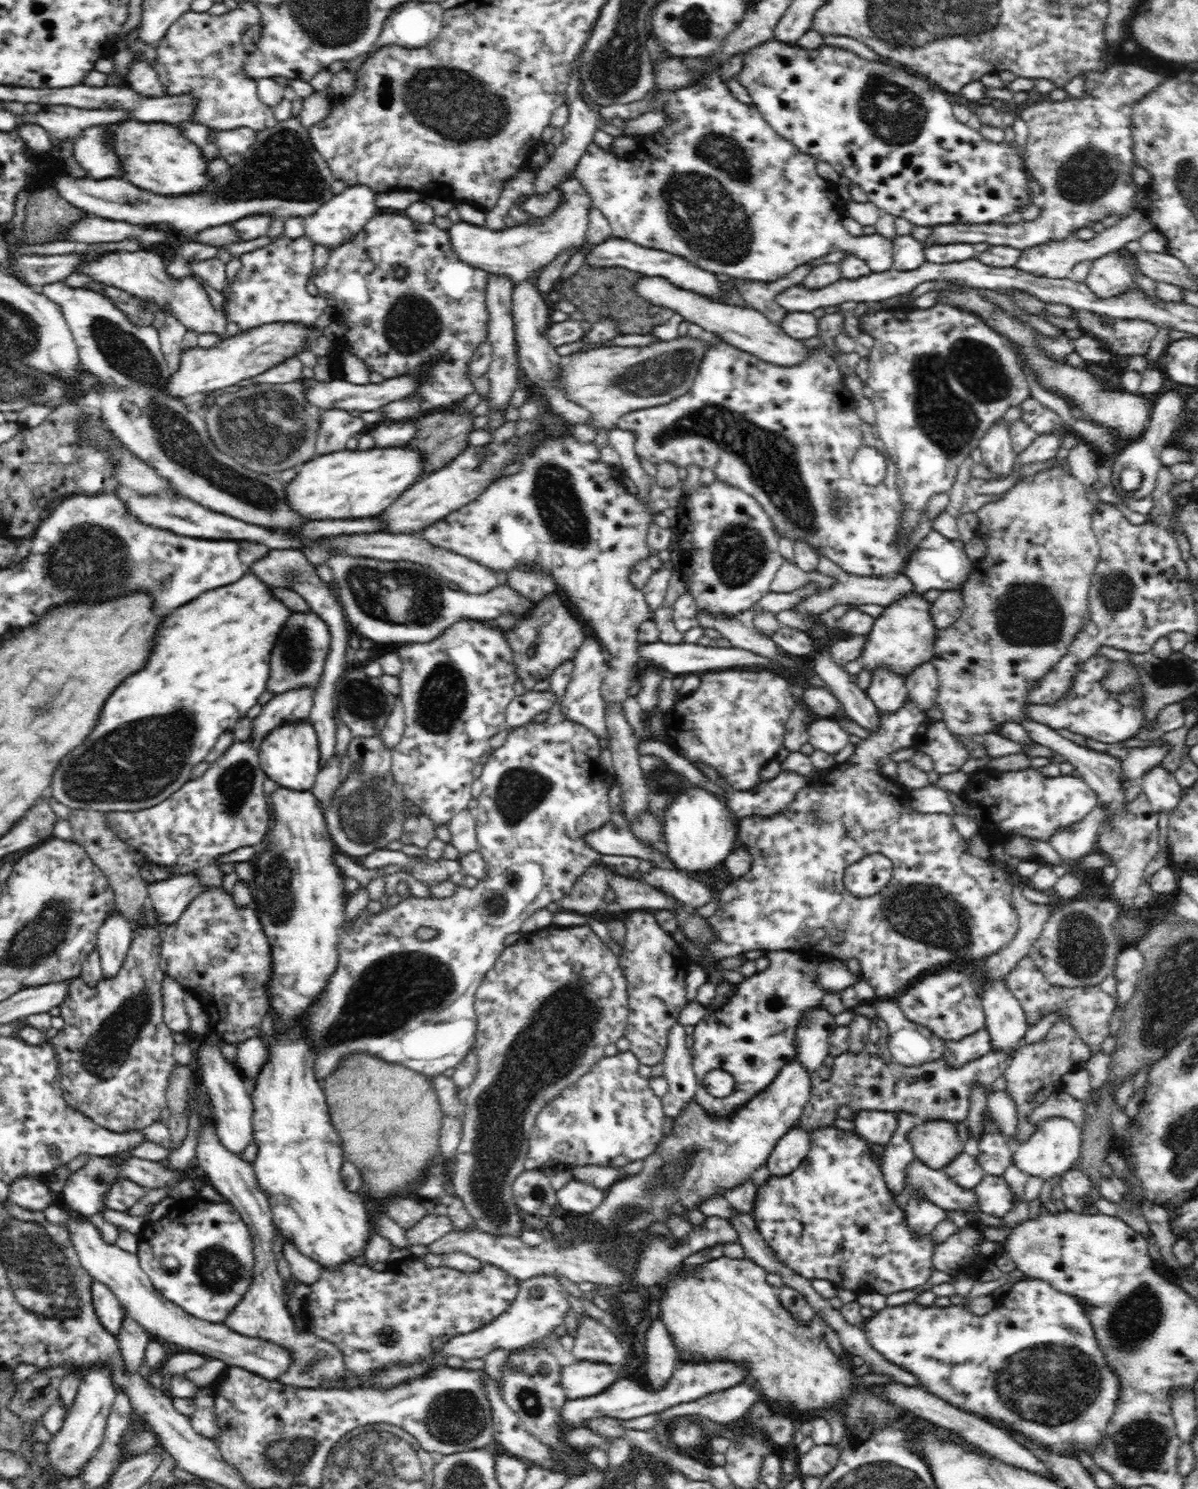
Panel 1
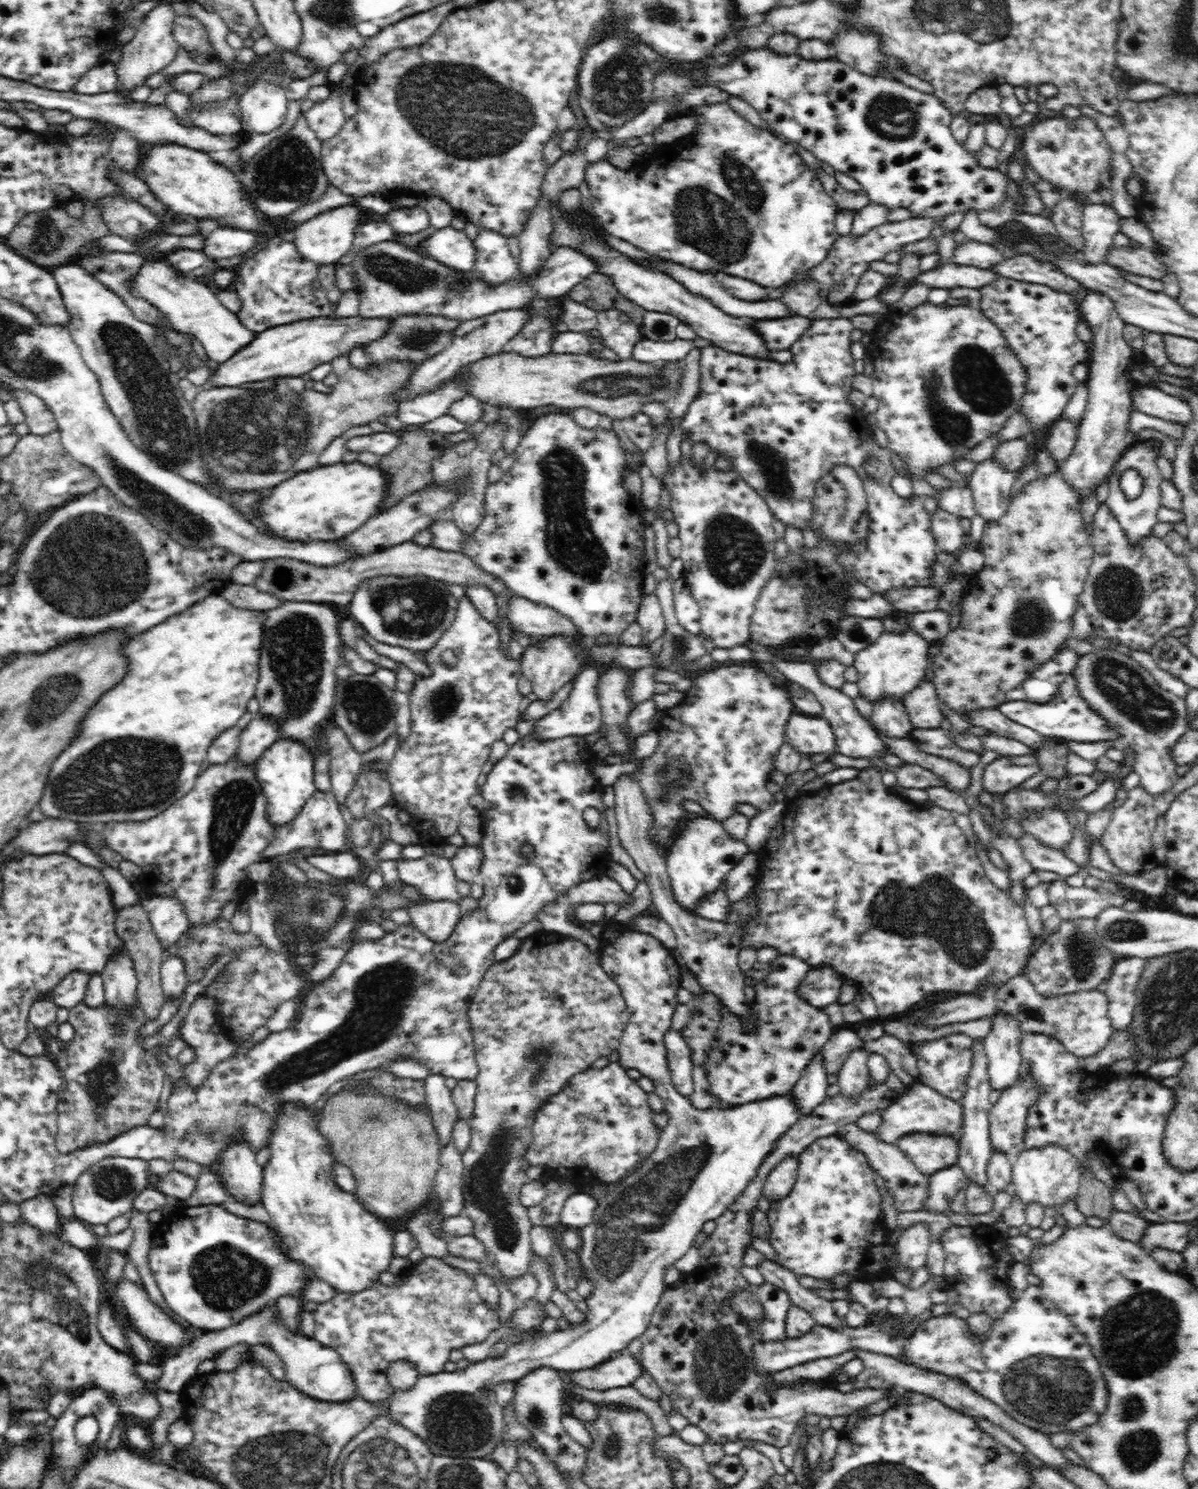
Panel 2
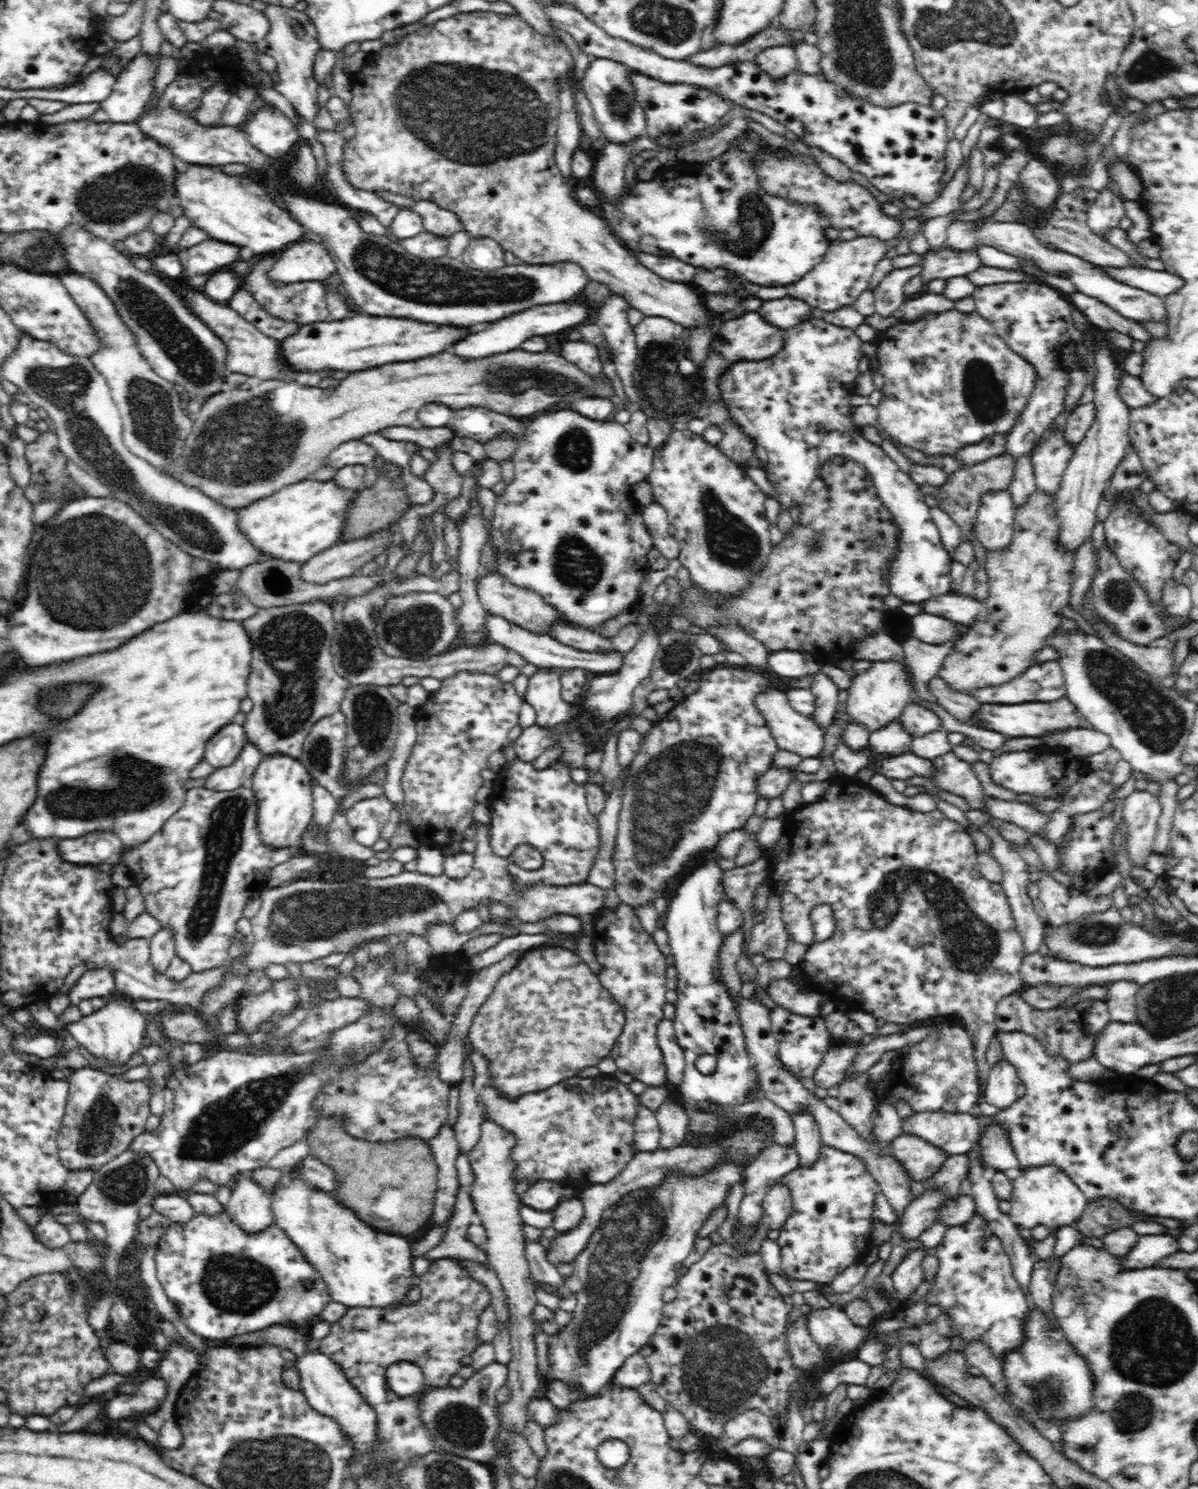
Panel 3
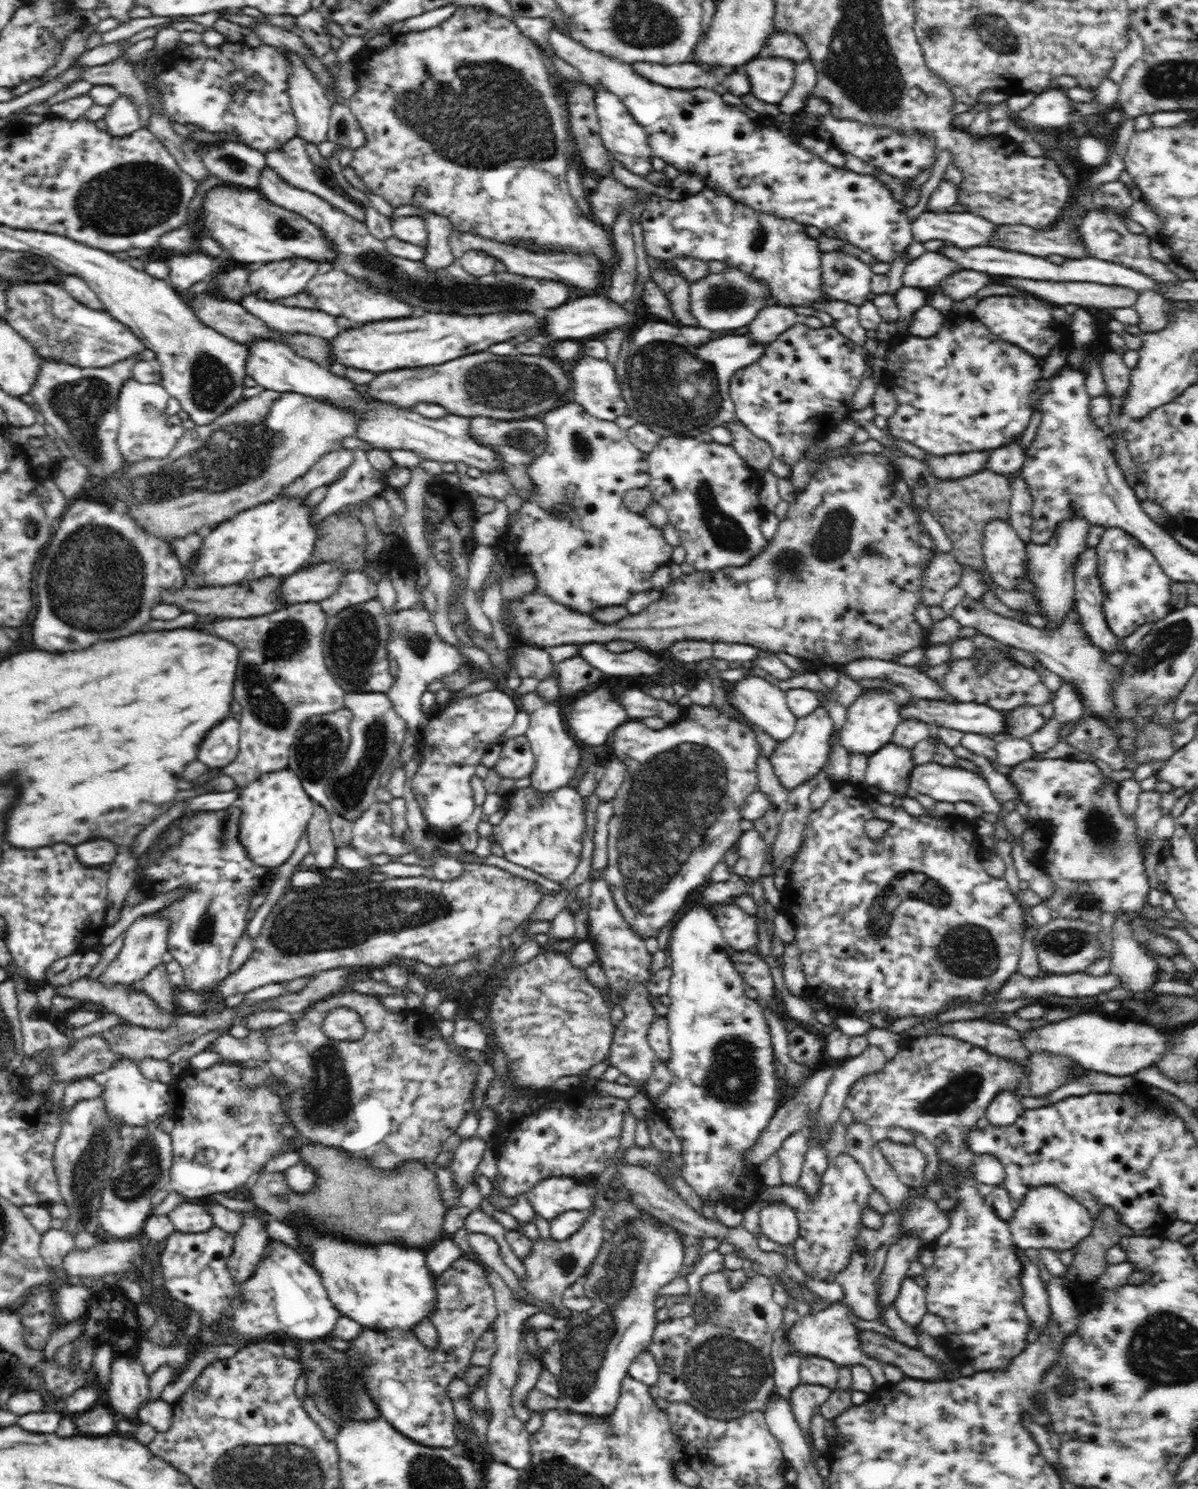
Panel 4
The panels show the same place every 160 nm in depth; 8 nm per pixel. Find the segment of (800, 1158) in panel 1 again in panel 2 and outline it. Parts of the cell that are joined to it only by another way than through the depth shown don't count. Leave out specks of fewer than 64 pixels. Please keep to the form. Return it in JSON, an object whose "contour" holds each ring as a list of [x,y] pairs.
{"contour":[[[791,1155],[770,1172],[763,1188],[770,1204],[786,1199],[791,1194],[792,1186],[798,1178],[798,1164],[800,1156]]]}

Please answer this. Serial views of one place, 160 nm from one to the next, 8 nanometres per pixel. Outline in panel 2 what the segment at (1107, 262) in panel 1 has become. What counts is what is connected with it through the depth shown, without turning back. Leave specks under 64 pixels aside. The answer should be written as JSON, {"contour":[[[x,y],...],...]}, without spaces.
{"contour":[[[1086,289],[1086,296],[1084,296],[1084,300],[1079,304],[1079,310],[1081,319],[1089,326],[1090,330],[1093,332],[1093,351],[1090,352],[1092,356],[1092,363],[1089,368],[1089,376],[1086,380],[1086,385],[1088,387],[1088,406],[1086,406],[1086,410],[1084,411],[1084,416],[1082,420],[1079,422],[1079,430],[1077,431],[1077,441],[1075,442],[1073,452],[1066,458],[1066,462],[1059,465],[1059,472],[1061,472],[1061,476],[1064,476],[1065,481],[1079,494],[1080,503],[1081,497],[1086,496],[1086,494],[1090,494],[1090,492],[1094,492],[1100,484],[1104,484],[1104,481],[1108,479],[1110,476],[1110,472],[1112,472],[1112,468],[1114,468],[1114,464],[1125,454],[1126,448],[1132,444],[1132,440],[1126,436],[1126,426],[1129,424],[1130,416],[1134,411],[1133,408],[1133,399],[1131,398],[1132,384],[1134,384],[1132,378],[1128,375],[1128,364],[1130,364],[1130,358],[1132,358],[1132,354],[1134,354],[1133,348],[1125,341],[1125,337],[1123,336],[1123,328],[1126,324],[1119,318],[1117,314],[1116,305],[1111,301],[1111,298],[1108,298],[1105,294],[1100,294],[1099,292],[1094,292],[1093,290]]]}

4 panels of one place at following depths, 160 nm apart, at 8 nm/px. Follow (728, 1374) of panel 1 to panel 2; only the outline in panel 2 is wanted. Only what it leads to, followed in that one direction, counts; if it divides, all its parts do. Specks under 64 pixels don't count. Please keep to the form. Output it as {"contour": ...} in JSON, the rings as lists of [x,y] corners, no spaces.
{"contour":[[[1030,1285],[1020,1298],[1014,1299],[1010,1308],[993,1320],[990,1334],[986,1338],[974,1336],[967,1321],[956,1317],[954,1313],[930,1317],[918,1324],[911,1337],[905,1337],[903,1332],[902,1335],[894,1335],[892,1326],[901,1317],[886,1315],[883,1327],[874,1327],[871,1322],[866,1326],[835,1329],[816,1324],[808,1330],[808,1334],[800,1338],[786,1337],[778,1342],[758,1342],[752,1348],[754,1349],[752,1361],[758,1373],[772,1374],[812,1360],[832,1358],[844,1352],[854,1351],[854,1348],[894,1358],[906,1357],[908,1363],[921,1369],[962,1379],[966,1386],[998,1405],[1011,1418],[1047,1435],[1080,1431],[1096,1423],[1098,1418],[1108,1410],[1109,1392],[1101,1371],[1101,1364],[1093,1355],[1084,1335],[1078,1332],[1061,1308],[1057,1308],[1057,1304],[1050,1302],[1044,1296],[1041,1286]]]}

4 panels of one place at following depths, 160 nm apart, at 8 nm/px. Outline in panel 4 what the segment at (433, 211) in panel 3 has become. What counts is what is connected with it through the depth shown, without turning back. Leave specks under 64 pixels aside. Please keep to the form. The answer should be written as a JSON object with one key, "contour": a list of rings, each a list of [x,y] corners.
{"contour":[[[414,205],[400,206],[394,209],[394,215],[390,219],[416,216],[423,220],[424,225],[426,225],[427,232],[429,232],[430,246],[428,246],[426,256],[421,261],[425,264],[427,270],[444,268],[444,266],[450,266],[450,264],[458,262],[452,255],[449,246],[450,236],[456,230],[449,219],[424,211],[424,209]]]}

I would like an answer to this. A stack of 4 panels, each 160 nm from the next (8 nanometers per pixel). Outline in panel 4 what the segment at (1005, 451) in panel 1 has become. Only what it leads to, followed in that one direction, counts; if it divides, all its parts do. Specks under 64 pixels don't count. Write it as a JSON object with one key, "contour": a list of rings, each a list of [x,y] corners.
{"contour":[[[990,520],[982,534],[982,552],[990,578],[1002,590],[1017,590],[1022,584],[1026,545],[1008,520]]]}

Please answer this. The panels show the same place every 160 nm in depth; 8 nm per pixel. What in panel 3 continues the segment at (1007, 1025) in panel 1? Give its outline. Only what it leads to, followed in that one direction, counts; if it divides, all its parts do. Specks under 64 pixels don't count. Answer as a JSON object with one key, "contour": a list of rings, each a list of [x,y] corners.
{"contour":[[[1004,1057],[1003,1061],[995,1064],[987,1076],[983,1100],[1000,1110],[1010,1108],[1018,1100],[1020,1082],[1016,1067]]]}

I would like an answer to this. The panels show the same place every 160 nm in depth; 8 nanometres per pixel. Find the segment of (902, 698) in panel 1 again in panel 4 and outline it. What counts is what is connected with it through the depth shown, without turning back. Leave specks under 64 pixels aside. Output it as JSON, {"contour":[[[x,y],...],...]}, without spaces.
{"contour":[[[888,742],[867,757],[866,786],[876,787],[884,793],[896,793],[896,797],[902,799],[909,797],[908,776],[914,766],[910,749]]]}

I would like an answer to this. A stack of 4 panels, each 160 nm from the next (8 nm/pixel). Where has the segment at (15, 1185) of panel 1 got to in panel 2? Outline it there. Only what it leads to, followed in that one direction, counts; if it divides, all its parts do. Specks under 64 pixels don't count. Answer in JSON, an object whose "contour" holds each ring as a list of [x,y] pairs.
{"contour":[[[39,1194],[31,1200],[26,1200],[19,1204],[22,1218],[34,1228],[39,1228],[43,1232],[51,1234],[60,1233],[60,1222],[57,1209],[54,1207],[52,1198],[45,1194]]]}

